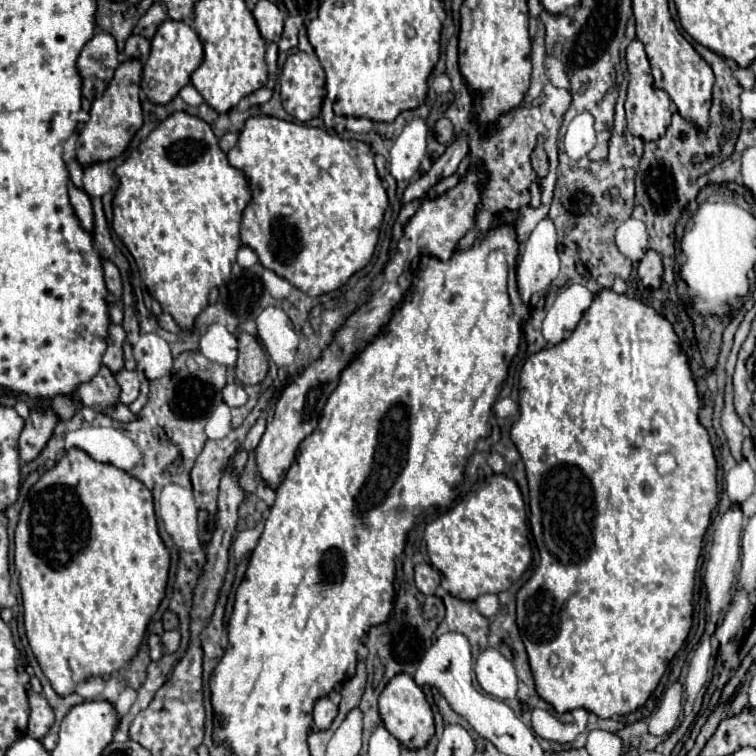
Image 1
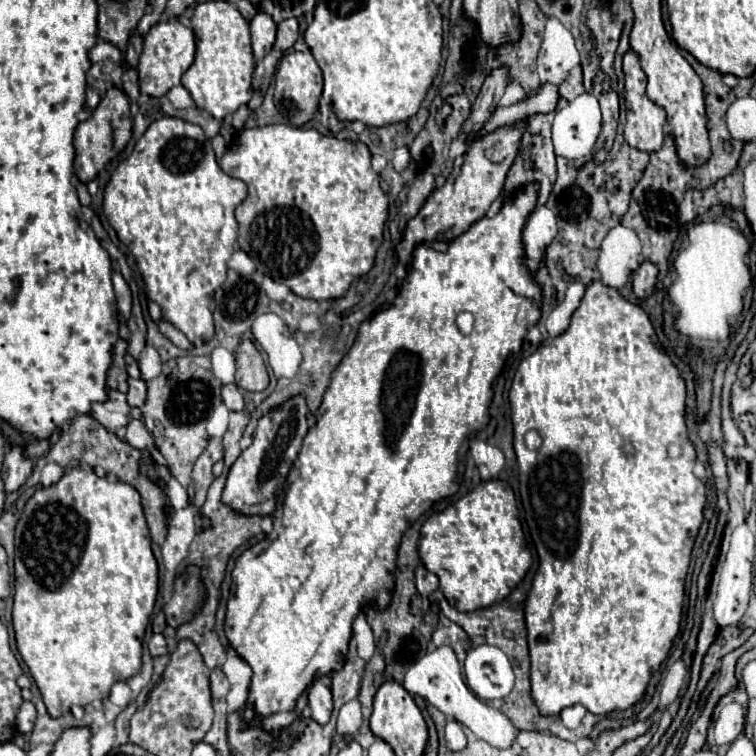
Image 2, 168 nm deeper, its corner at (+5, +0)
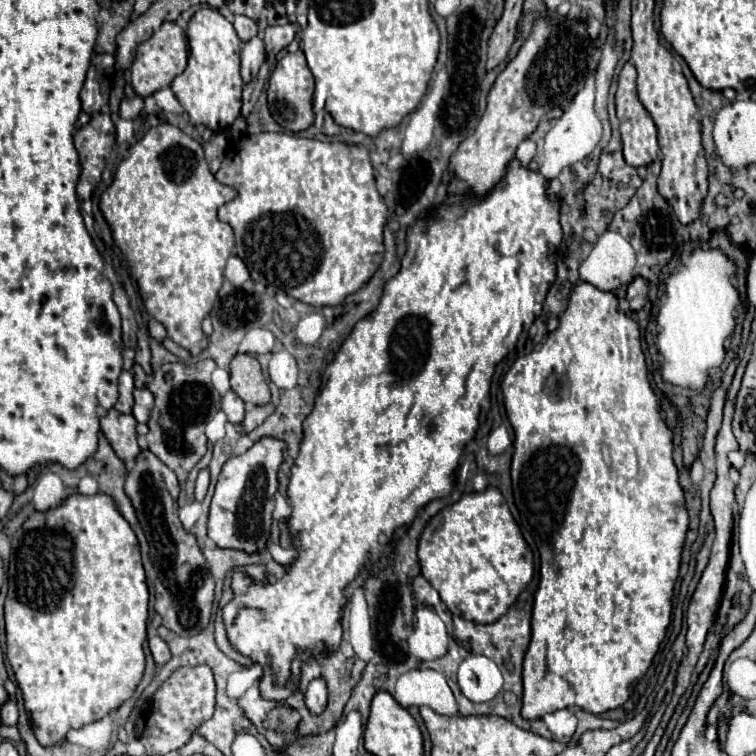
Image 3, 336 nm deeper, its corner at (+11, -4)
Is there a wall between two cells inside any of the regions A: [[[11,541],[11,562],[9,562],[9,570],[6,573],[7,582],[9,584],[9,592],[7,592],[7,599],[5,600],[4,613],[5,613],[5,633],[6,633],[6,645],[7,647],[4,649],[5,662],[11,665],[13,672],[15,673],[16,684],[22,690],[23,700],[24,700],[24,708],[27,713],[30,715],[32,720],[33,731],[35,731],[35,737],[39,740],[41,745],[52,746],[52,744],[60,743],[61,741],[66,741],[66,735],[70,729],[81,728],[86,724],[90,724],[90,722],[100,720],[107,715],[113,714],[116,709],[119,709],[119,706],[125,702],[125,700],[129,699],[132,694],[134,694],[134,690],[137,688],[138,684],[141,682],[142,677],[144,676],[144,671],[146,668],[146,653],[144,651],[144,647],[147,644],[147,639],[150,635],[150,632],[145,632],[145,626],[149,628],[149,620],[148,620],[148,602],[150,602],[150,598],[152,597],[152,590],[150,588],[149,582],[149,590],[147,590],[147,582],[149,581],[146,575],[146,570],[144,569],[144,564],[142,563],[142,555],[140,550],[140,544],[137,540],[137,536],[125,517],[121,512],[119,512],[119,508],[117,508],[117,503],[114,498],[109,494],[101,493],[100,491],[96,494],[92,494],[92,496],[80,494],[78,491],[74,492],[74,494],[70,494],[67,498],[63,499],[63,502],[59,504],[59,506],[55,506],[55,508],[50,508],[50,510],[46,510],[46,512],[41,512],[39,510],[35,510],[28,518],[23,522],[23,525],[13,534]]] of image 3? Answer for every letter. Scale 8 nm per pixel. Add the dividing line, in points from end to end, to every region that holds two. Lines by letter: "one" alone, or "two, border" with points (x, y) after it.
A: one

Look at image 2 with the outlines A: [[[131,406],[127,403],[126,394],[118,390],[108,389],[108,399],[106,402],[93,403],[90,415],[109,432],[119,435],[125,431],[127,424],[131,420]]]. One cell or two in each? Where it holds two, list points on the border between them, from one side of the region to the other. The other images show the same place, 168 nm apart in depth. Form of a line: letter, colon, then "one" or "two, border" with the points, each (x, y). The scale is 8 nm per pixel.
A: one

